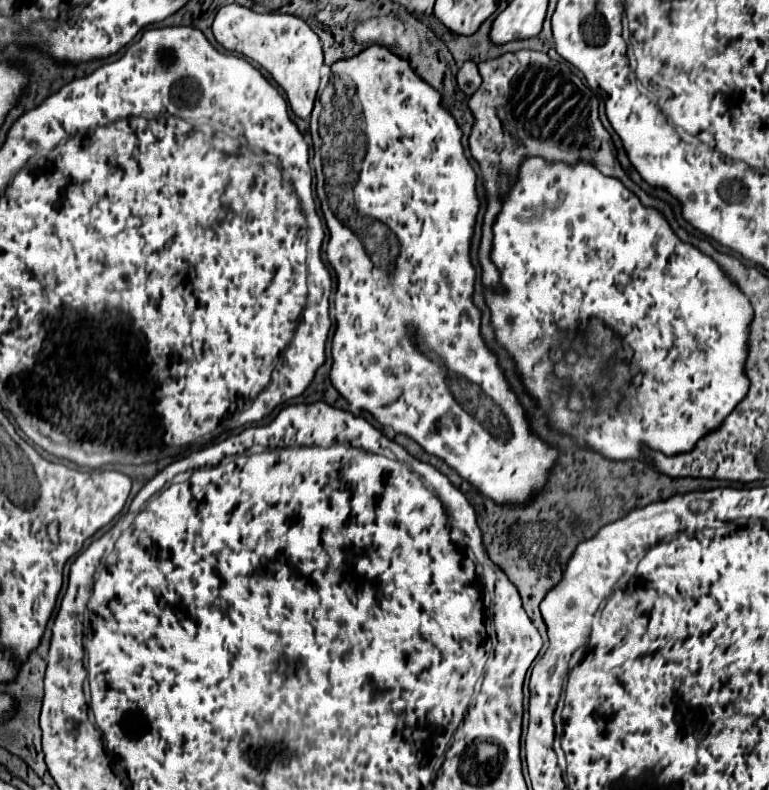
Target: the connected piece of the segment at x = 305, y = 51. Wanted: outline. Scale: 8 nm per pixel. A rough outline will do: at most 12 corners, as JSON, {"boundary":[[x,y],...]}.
{"boundary":[[225,5],[213,35],[309,119],[323,51],[309,25]]}

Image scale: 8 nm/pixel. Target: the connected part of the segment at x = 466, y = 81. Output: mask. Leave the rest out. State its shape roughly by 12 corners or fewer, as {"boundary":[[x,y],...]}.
{"boundary":[[465,61],[457,73],[457,85],[473,95],[481,75],[473,61]]}

